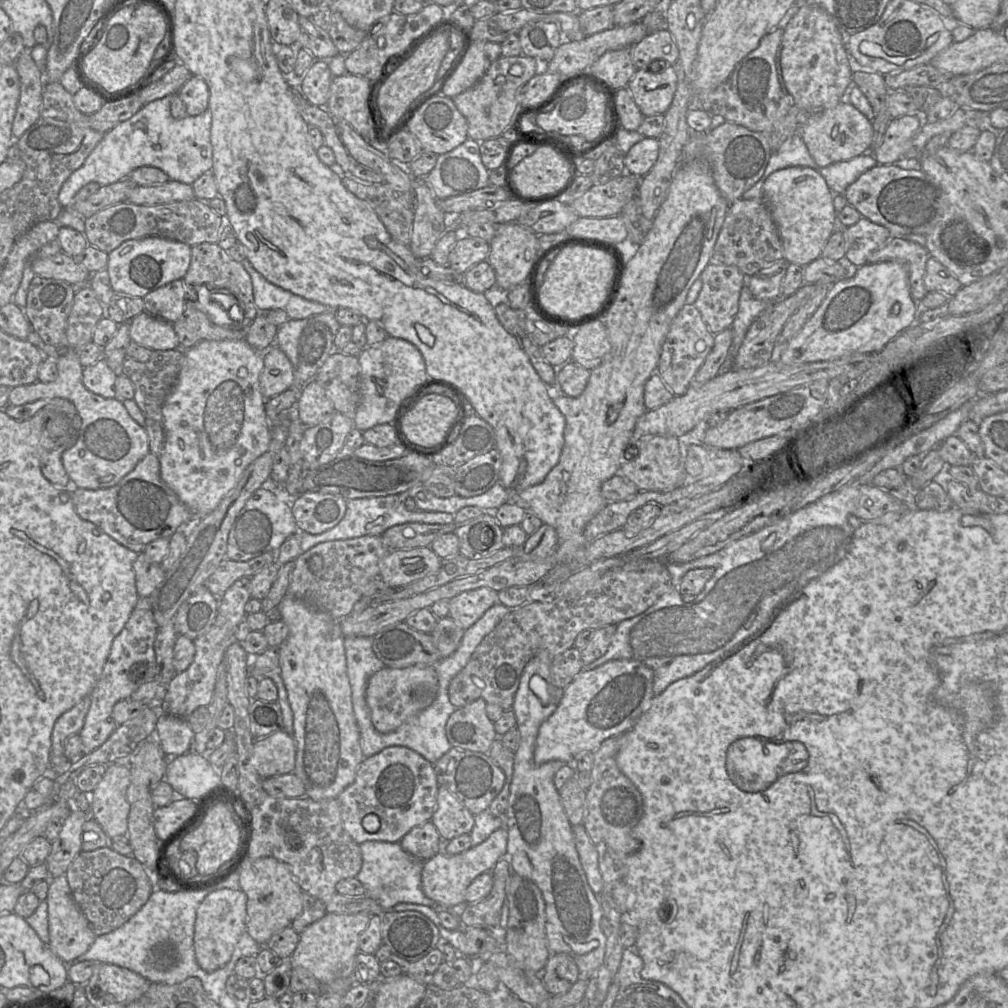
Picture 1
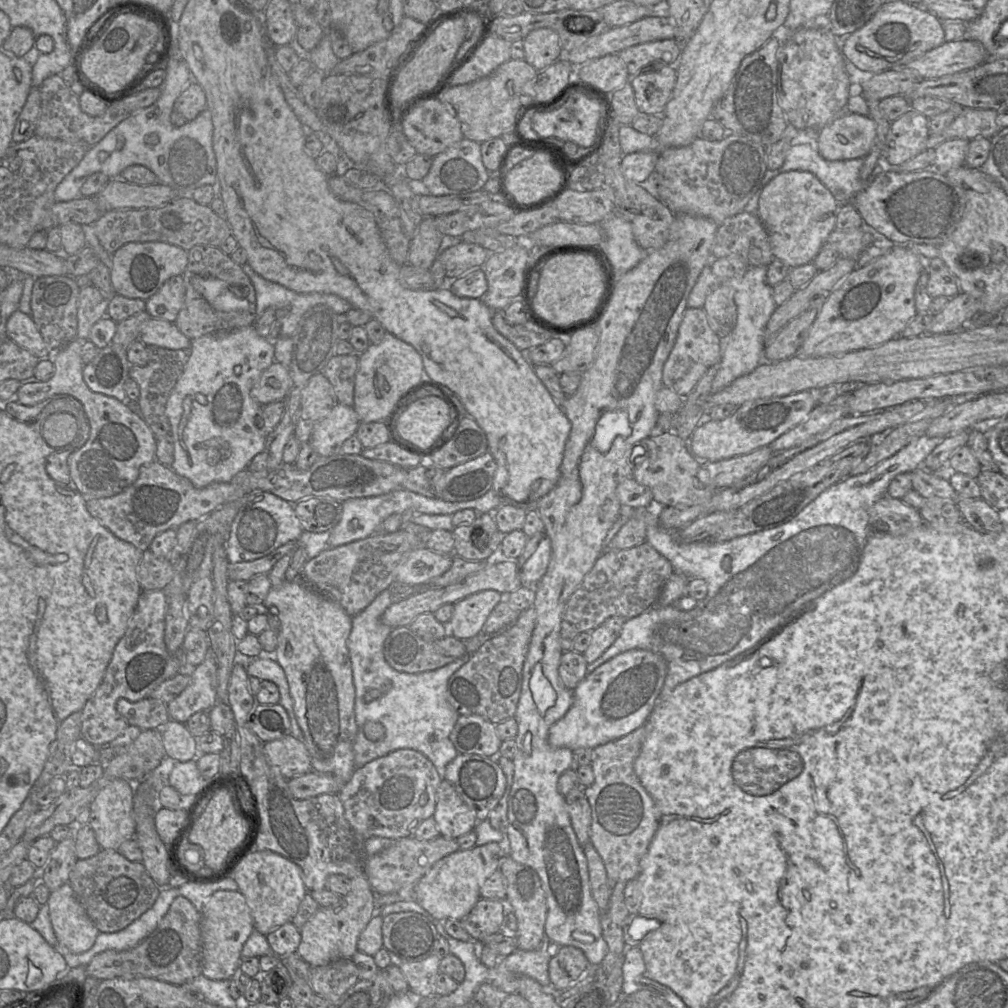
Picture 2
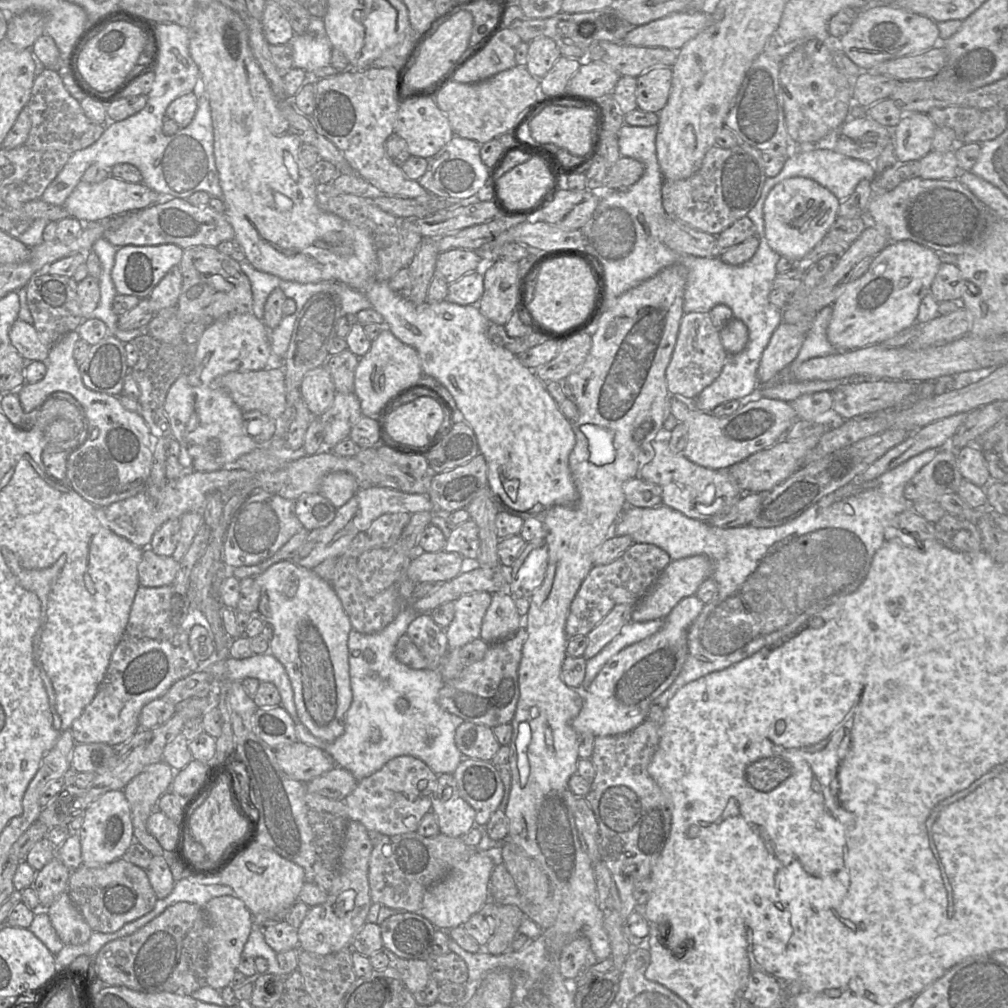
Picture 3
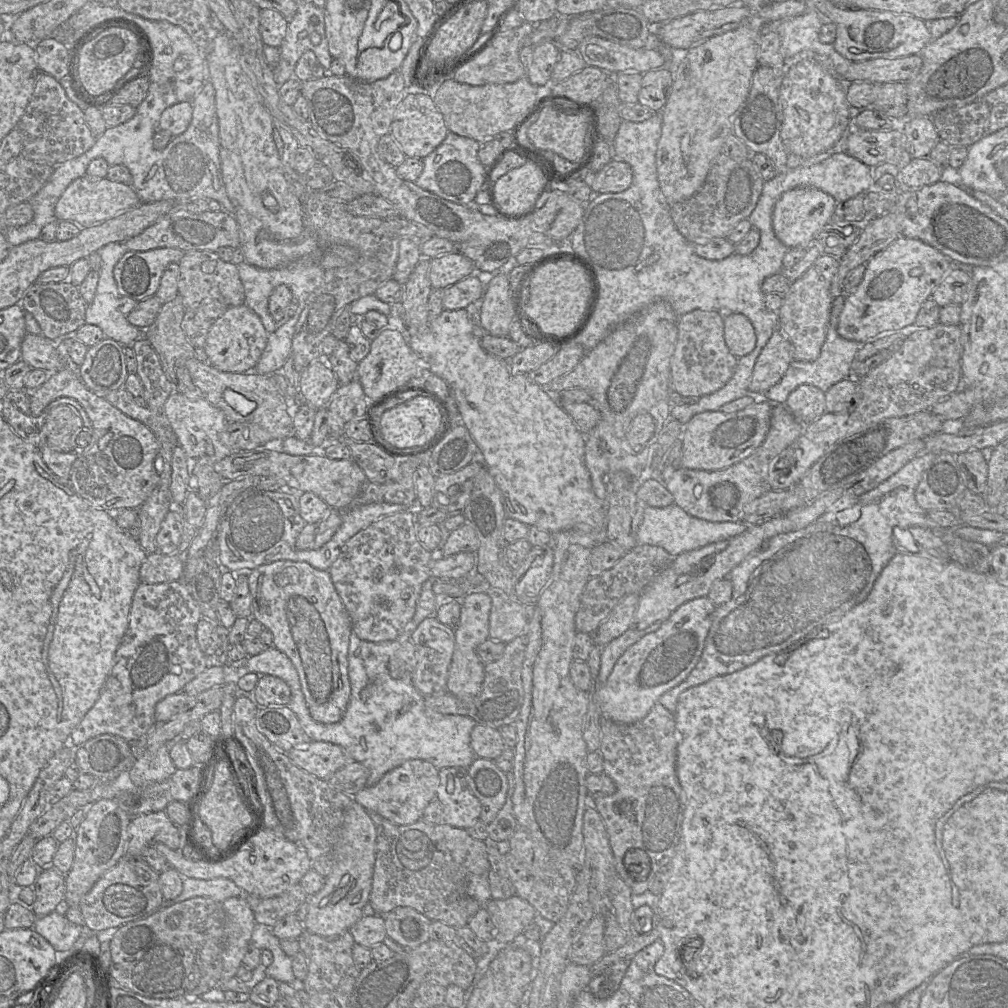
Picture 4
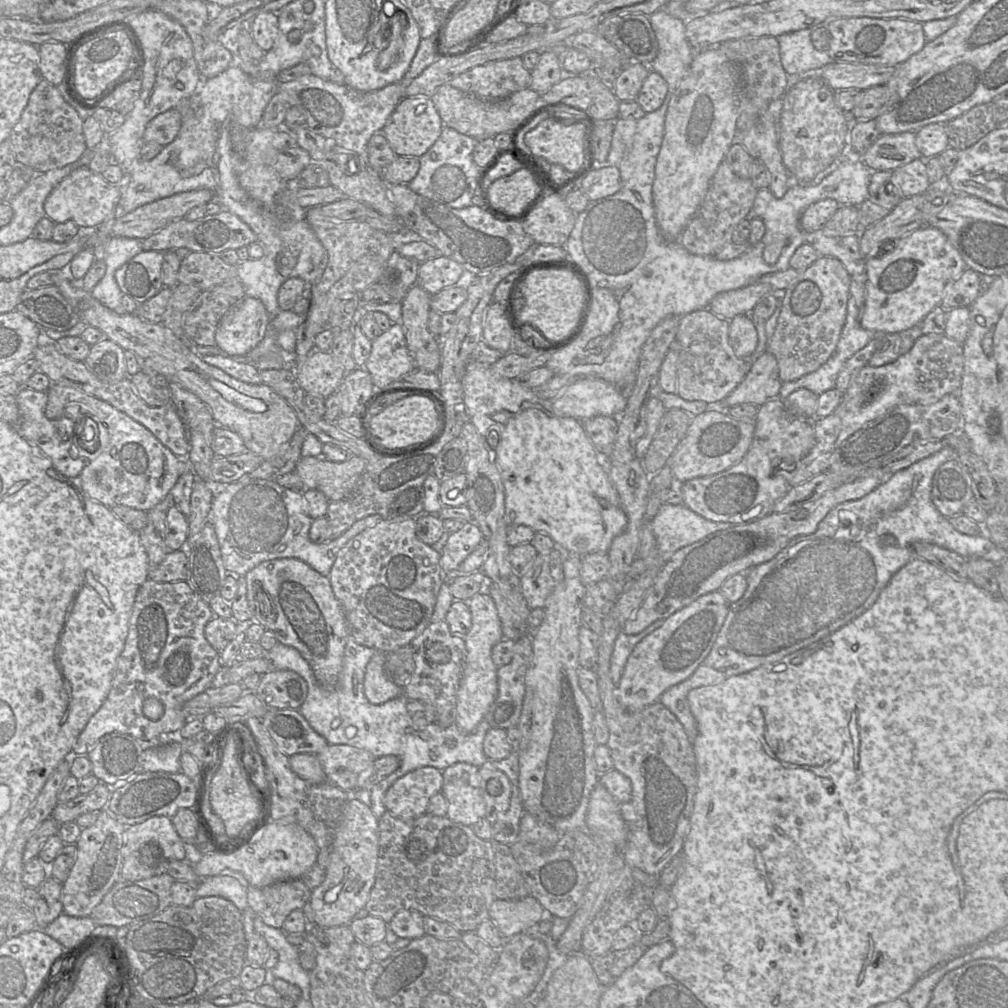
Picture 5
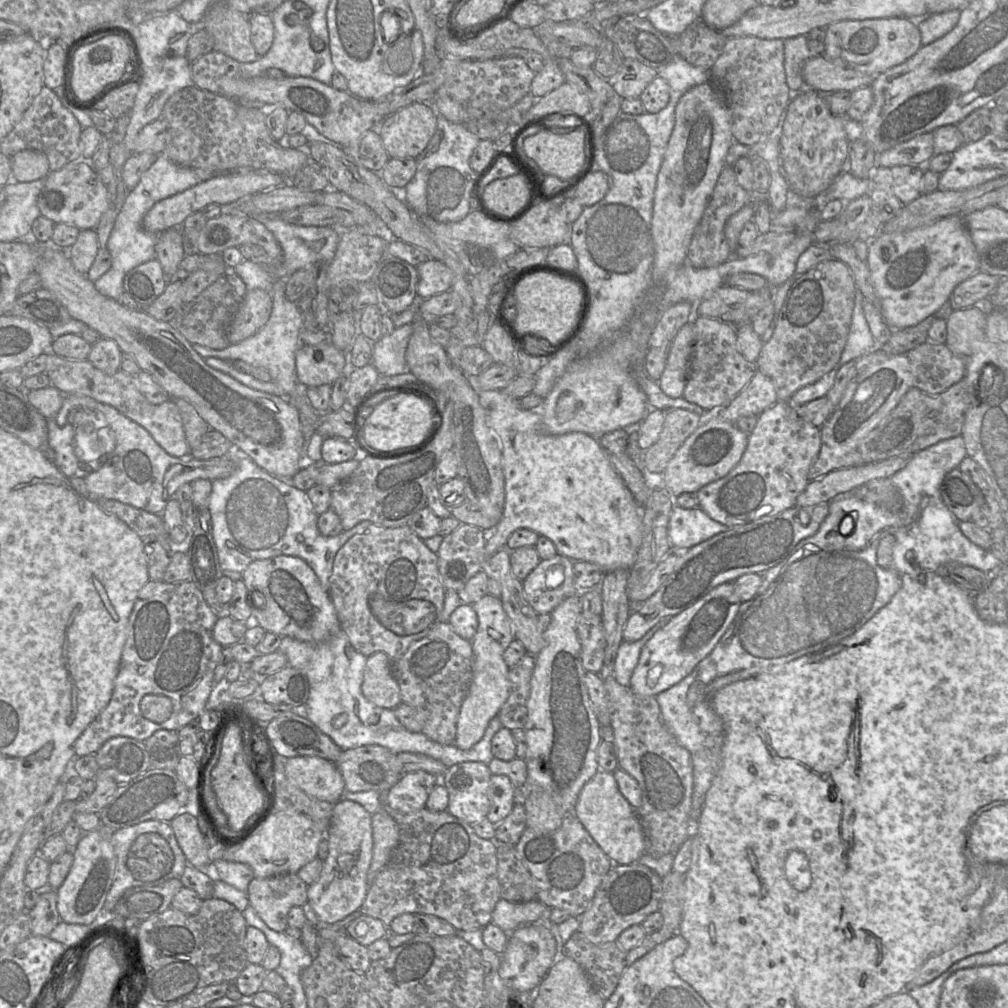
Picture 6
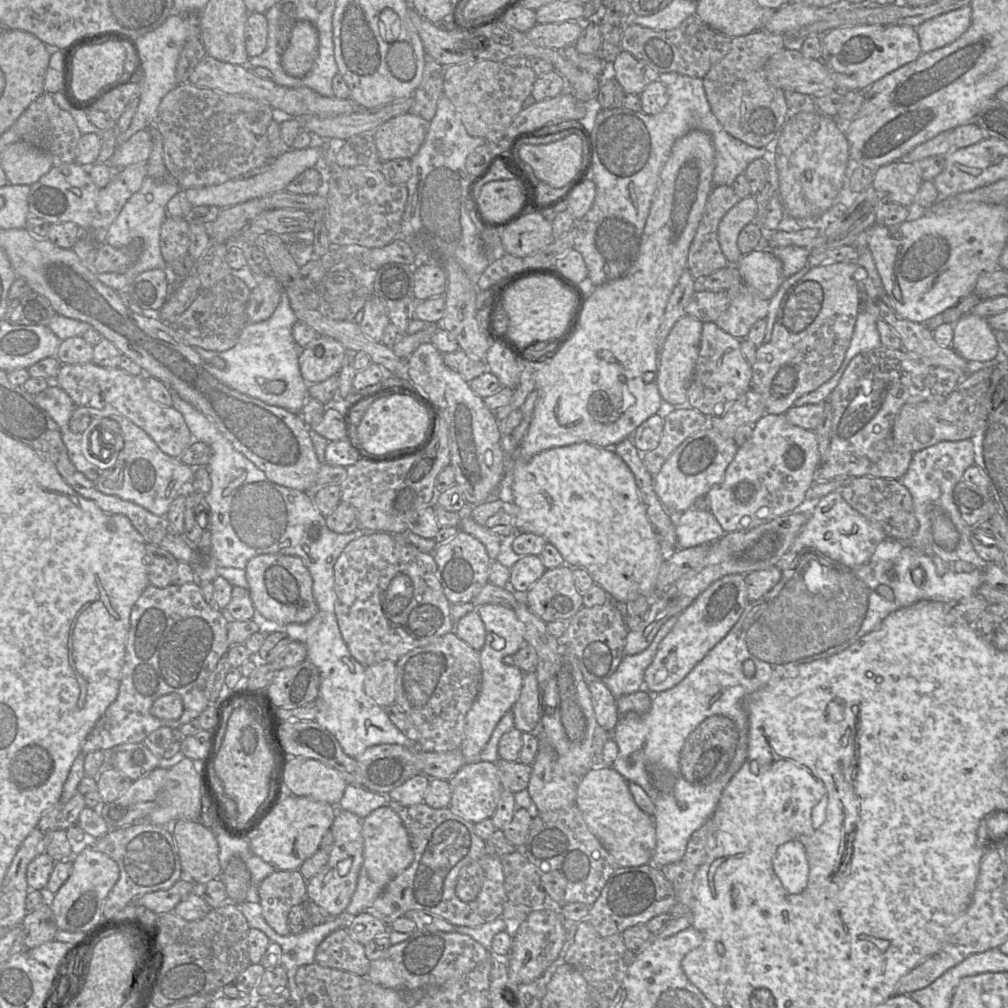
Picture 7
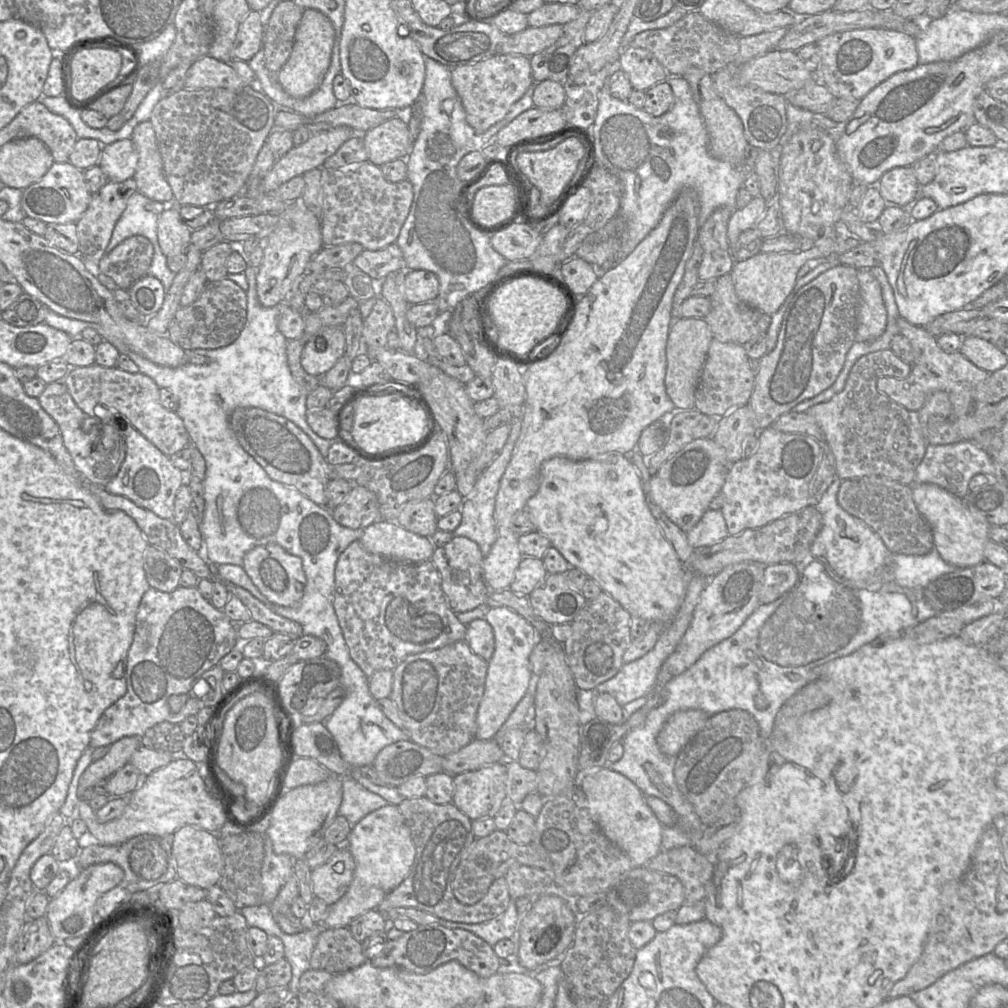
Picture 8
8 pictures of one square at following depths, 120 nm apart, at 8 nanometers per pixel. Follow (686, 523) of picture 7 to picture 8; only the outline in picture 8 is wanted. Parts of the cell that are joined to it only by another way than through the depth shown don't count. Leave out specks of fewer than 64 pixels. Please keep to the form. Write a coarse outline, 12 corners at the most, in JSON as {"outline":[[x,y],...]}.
{"outline":[[708,509],[686,533],[694,548],[729,535],[721,510]]}

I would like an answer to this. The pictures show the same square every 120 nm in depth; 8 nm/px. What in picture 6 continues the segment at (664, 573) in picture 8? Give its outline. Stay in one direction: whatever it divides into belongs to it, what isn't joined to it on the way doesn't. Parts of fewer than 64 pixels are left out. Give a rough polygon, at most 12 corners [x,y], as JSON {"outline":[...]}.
{"outline":[[478,391],[502,441],[502,518],[572,561],[629,571],[642,511],[583,432]]}

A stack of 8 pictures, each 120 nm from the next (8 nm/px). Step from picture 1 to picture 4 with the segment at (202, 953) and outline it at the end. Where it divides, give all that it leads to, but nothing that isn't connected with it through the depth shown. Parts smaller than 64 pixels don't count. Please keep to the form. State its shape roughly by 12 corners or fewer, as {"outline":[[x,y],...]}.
{"outline":[[245,894],[222,902],[222,981],[235,977],[256,924]]}

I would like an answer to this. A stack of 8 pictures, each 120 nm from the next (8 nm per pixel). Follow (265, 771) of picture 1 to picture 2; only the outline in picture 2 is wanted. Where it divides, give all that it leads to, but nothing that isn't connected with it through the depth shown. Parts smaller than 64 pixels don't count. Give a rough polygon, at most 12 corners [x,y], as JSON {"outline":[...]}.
{"outline":[[291,735],[264,743],[268,763],[287,780],[312,770],[304,742]]}

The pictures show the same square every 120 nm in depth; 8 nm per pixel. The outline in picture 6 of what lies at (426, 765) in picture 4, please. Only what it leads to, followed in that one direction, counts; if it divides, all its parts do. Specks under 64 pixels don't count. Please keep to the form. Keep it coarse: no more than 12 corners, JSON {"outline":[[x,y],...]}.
{"outline":[[403,774],[388,791],[388,805],[404,814],[426,808],[438,776]]}

